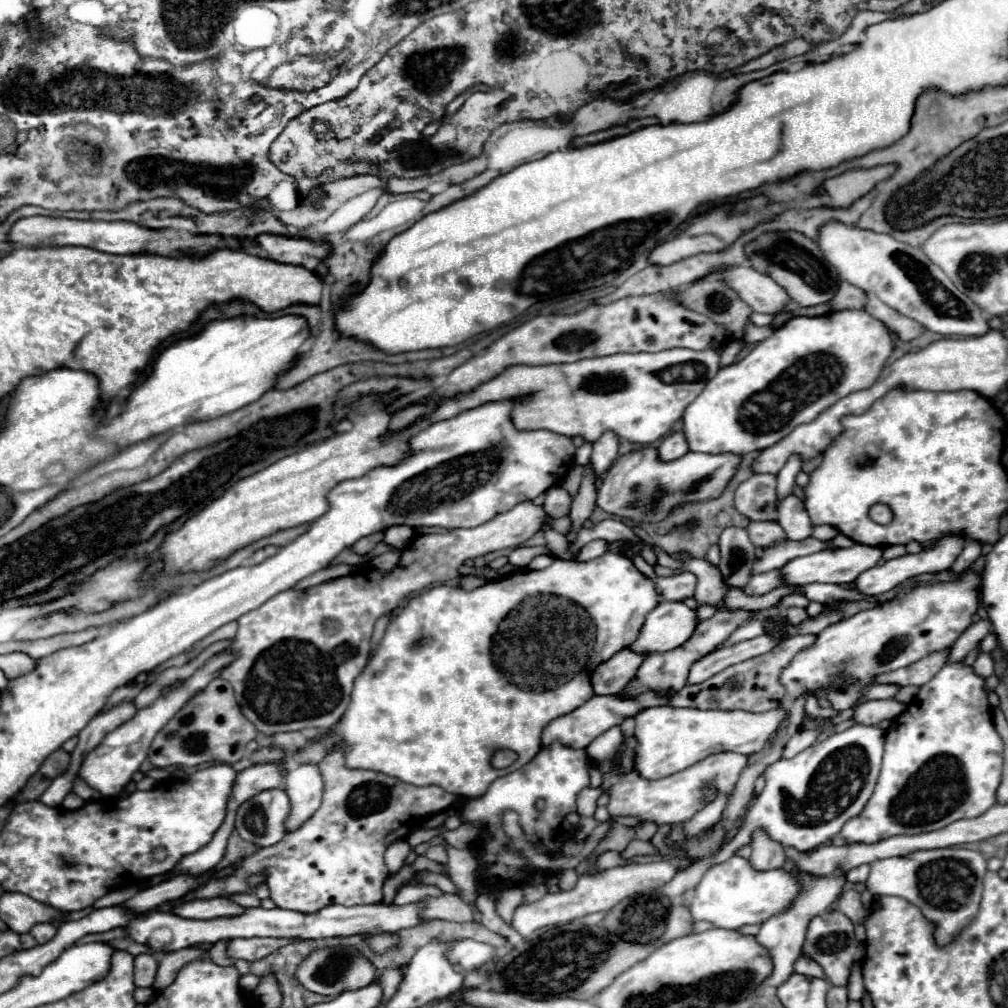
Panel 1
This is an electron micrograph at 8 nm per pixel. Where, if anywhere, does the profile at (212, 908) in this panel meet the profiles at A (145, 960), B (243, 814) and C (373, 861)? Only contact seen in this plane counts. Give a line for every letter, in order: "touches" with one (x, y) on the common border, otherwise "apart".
A: apart
B: apart
C: touches (200, 899)

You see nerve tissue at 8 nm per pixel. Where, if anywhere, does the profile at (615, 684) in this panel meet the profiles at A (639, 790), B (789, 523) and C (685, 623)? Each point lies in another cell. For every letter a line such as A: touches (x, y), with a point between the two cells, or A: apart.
A: apart
B: apart
C: touches (634, 652)

